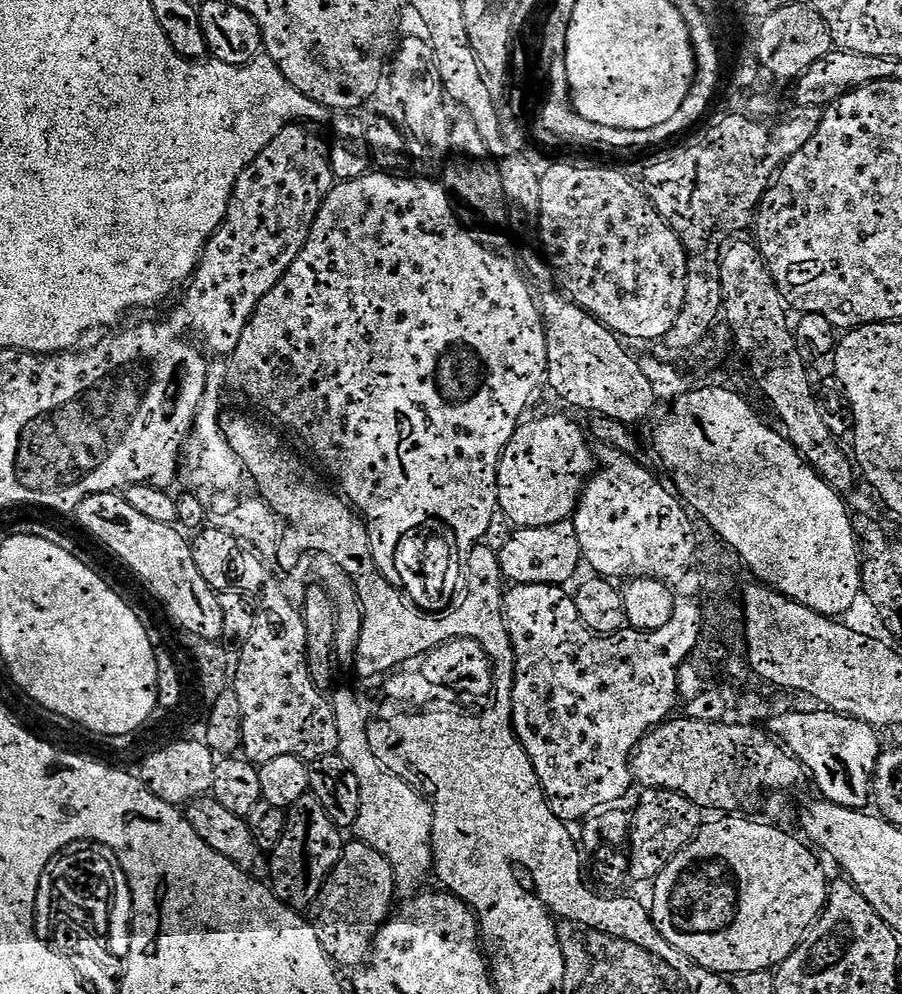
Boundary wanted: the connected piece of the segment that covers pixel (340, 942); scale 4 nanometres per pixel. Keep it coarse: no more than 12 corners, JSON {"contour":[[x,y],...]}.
{"contour":[[345,847],[314,919],[341,969],[373,955],[398,897],[391,862]]}

